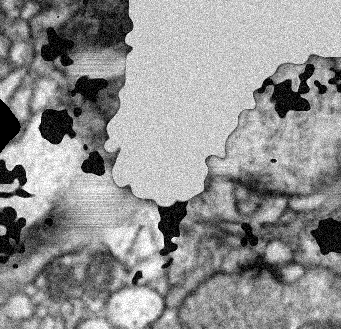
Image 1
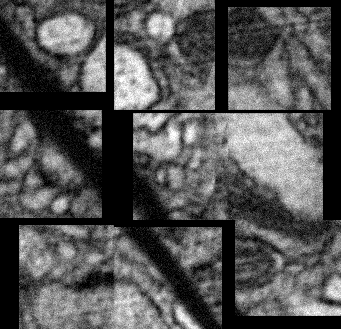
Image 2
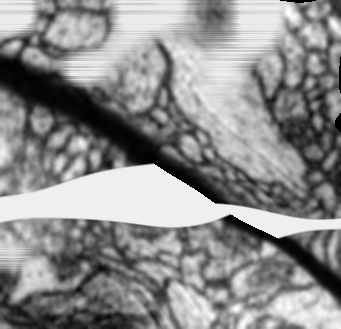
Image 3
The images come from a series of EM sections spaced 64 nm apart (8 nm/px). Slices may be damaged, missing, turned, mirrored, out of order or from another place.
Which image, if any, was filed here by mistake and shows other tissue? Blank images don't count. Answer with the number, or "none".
none

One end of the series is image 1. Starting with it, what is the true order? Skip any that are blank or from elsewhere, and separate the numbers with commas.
1, 2, 3

